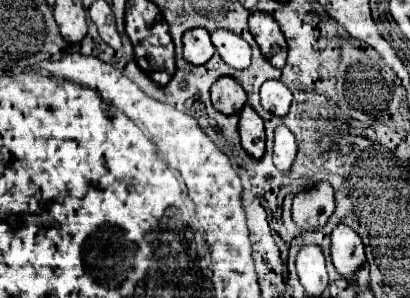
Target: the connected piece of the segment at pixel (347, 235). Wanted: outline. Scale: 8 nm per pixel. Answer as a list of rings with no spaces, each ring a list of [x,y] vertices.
[[[344,224],[336,226],[336,230],[332,232],[330,256],[332,256],[336,272],[342,278],[346,278],[348,282],[352,282],[356,272],[366,264],[364,244],[362,244],[360,236]]]

